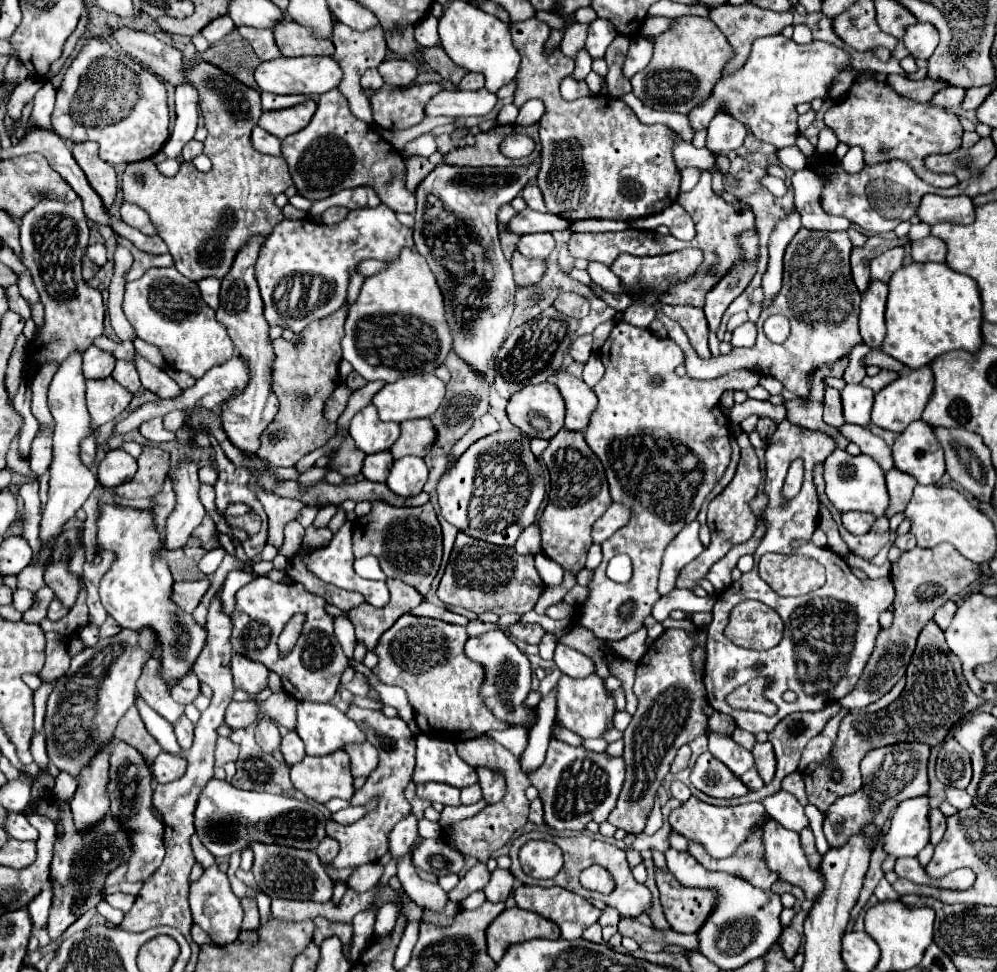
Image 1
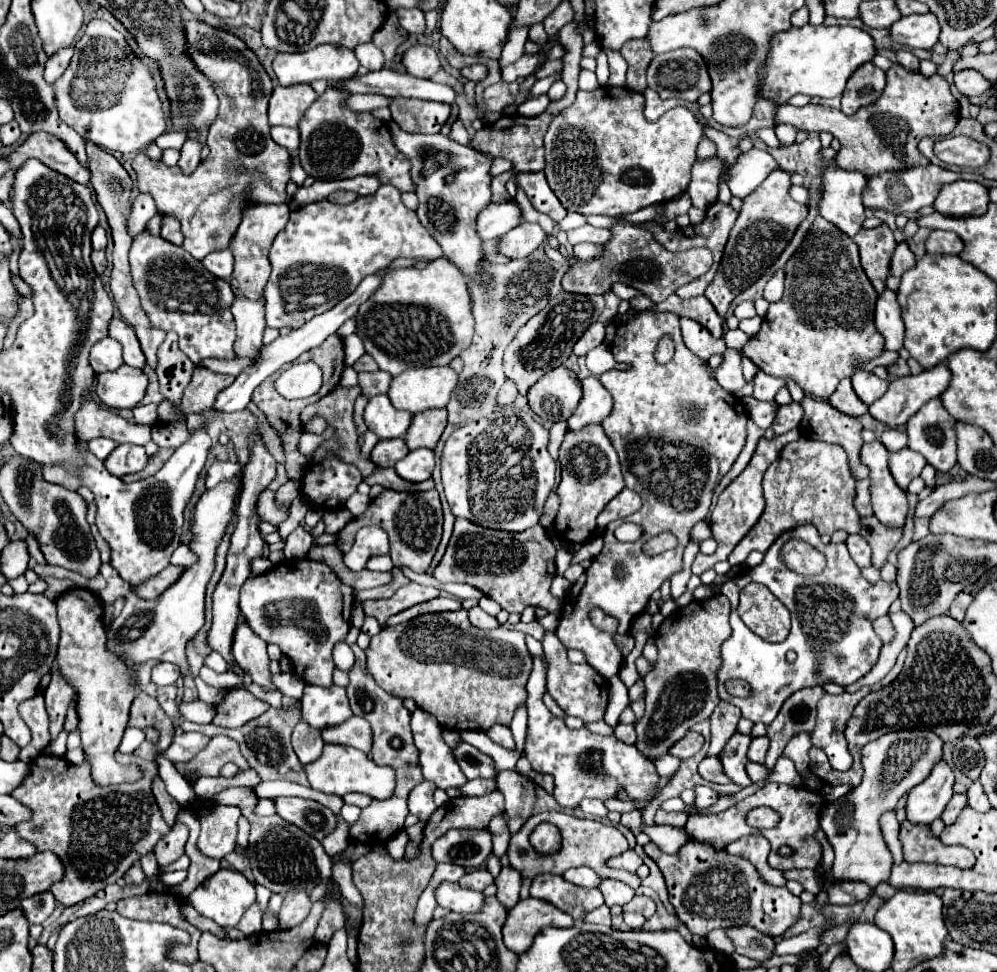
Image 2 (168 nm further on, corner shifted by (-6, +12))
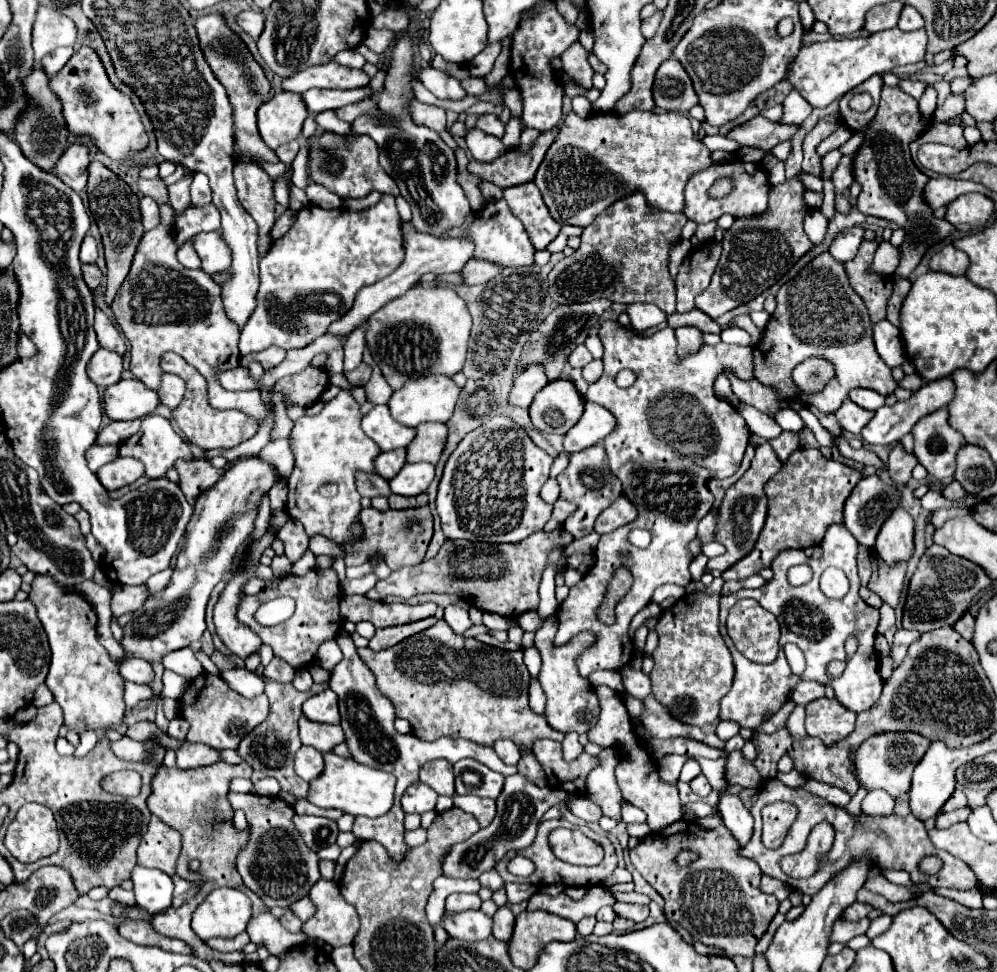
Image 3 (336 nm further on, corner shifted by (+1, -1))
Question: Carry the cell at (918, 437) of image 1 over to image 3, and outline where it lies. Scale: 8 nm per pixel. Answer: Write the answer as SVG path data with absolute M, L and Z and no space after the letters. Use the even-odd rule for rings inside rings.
M940 408L918 420L910 432L914 436L914 456L936 480L954 476L954 456L966 444L964 436L948 426L948 410Z

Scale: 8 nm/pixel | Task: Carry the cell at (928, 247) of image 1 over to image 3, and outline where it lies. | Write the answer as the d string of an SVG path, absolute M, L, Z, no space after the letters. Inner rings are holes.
M946 246L940 252L932 254L930 258L930 270L940 270L954 276L962 276L966 268L968 268L968 256L954 246Z

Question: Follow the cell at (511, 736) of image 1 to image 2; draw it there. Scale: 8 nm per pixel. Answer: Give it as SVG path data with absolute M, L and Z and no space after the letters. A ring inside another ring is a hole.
M533 657L533 671L531 677L527 681L529 687L529 729L527 729L527 743L525 743L525 757L531 761L531 767L539 773L549 773L555 777L555 799L559 801L559 805L563 807L579 807L579 801L583 797L593 797L593 799L607 799L607 797L615 797L619 787L623 787L629 795L643 799L657 783L659 775L655 771L655 765L635 747L635 745L627 745L623 741L619 741L615 735L597 735L591 733L587 729L569 729L563 719L557 719L549 713L549 709L545 707L545 703L541 701L541 697L547 693L547 661L543 657Z

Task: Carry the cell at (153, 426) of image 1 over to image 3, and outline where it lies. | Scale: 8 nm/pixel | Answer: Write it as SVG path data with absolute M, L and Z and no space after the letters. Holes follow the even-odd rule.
M140 420L130 422L110 422L104 430L98 434L98 444L118 444L128 440L128 436L136 434L140 428Z

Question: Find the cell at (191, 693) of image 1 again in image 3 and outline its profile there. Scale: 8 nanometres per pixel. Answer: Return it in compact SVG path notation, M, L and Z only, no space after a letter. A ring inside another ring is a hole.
M124 658L122 662L118 662L118 668L120 668L120 674L124 676L124 680L128 680L128 682L150 684L154 680L154 670L146 660Z

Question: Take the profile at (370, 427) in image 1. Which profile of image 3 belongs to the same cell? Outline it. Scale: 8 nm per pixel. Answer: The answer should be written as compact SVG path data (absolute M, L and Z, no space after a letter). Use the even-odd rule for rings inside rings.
M374 406L364 418L362 418L362 430L368 438L372 438L382 452L406 448L414 438L414 428L398 424L390 412L388 406Z

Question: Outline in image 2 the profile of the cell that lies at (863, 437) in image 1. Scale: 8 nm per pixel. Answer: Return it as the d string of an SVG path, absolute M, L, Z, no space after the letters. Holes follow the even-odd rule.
M889 429L881 435L881 443L889 449L889 451L897 451L897 449L903 449L907 445L907 435L903 431L897 431L897 429Z

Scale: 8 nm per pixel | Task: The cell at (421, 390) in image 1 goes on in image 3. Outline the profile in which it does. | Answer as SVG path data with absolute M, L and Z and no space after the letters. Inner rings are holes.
M426 376L426 378L412 380L404 384L400 390L396 390L388 400L388 408L394 420L412 428L422 422L448 422L448 418L454 412L458 394L460 388L448 376Z

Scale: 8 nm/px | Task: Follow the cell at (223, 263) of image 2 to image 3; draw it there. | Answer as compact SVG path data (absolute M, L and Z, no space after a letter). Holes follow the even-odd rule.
M206 232L206 234L196 234L192 236L194 248L202 260L202 270L210 276L216 272L226 272L230 268L230 250L222 242L218 232Z

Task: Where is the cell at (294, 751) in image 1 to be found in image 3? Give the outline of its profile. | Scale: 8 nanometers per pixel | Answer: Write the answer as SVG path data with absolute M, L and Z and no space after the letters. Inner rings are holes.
M300 746L296 752L296 762L294 762L294 772L310 782L314 780L324 768L324 758L320 752L316 752L316 748L308 748L308 746Z

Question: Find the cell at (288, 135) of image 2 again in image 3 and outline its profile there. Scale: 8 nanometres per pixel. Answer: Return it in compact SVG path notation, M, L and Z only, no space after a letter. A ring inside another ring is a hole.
M288 142L288 144L282 144L280 148L276 148L276 154L278 154L280 162L290 164L290 162L296 158L298 148L300 148L300 146L298 146L298 142Z

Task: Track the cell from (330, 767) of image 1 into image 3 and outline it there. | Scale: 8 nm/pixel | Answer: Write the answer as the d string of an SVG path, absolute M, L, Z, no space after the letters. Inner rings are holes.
M330 752L324 754L324 772L318 776L318 780L310 782L310 792L306 800L320 808L338 808L350 812L352 816L378 818L392 808L394 784L396 778L392 774L368 768L364 764L358 764L356 760L346 760Z

